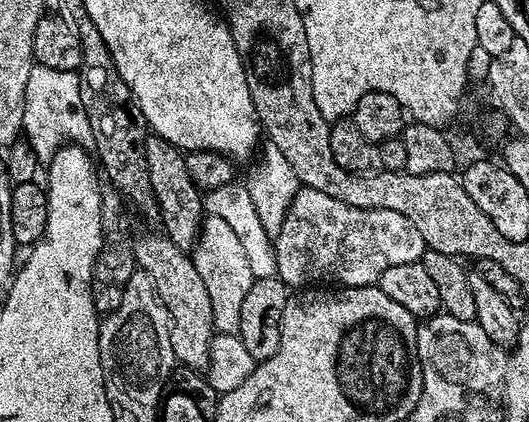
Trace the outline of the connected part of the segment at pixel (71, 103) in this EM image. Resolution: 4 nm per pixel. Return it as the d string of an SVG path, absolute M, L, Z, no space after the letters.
M35 65L28 77L28 89L24 93L24 139L30 144L39 164L48 165L61 147L77 145L89 148L93 144L92 125L84 109L84 97L80 97L78 71L48 69Z

